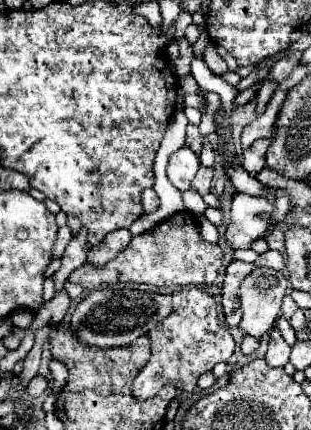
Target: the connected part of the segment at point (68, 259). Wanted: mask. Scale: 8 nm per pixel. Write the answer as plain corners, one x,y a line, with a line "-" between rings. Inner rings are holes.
82,230
78,236
74,236
62,256
61,268
52,276
56,292
64,288
64,282
68,280
70,274
79,267
86,264
86,254
88,254
88,242
86,242
86,230

